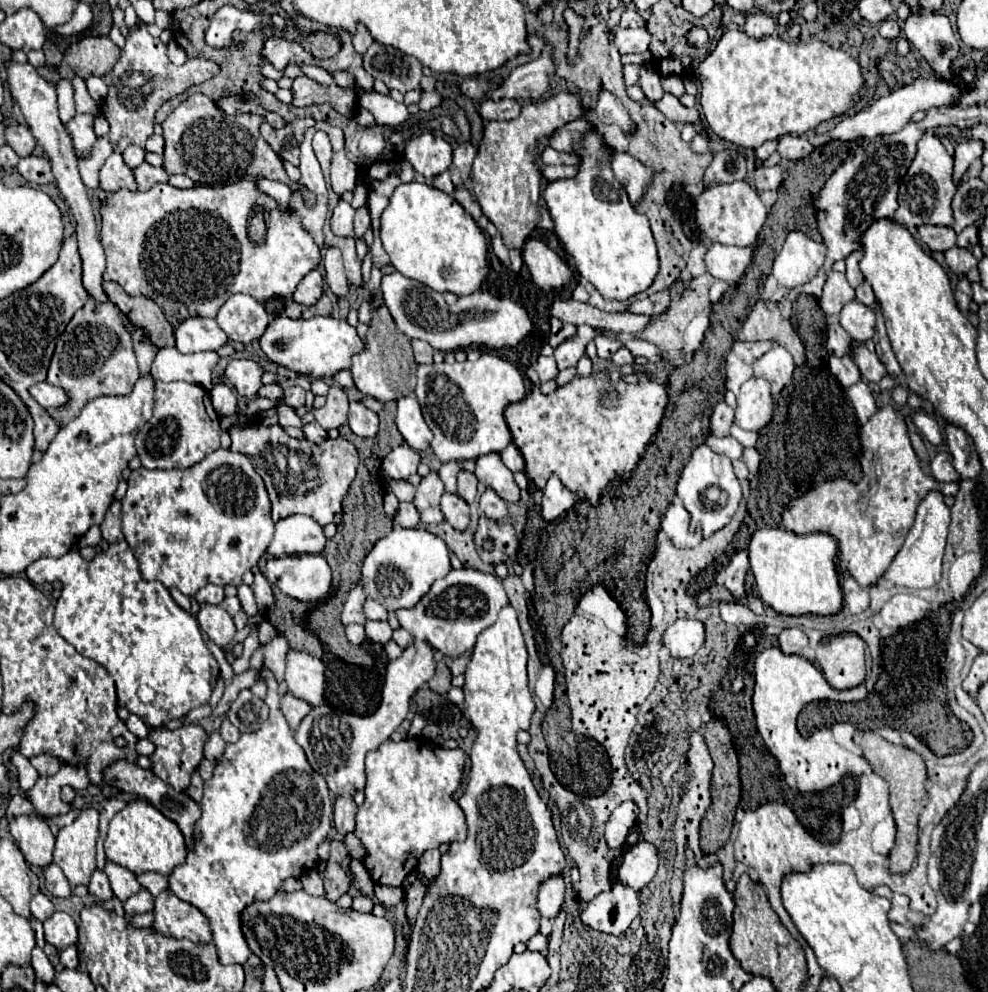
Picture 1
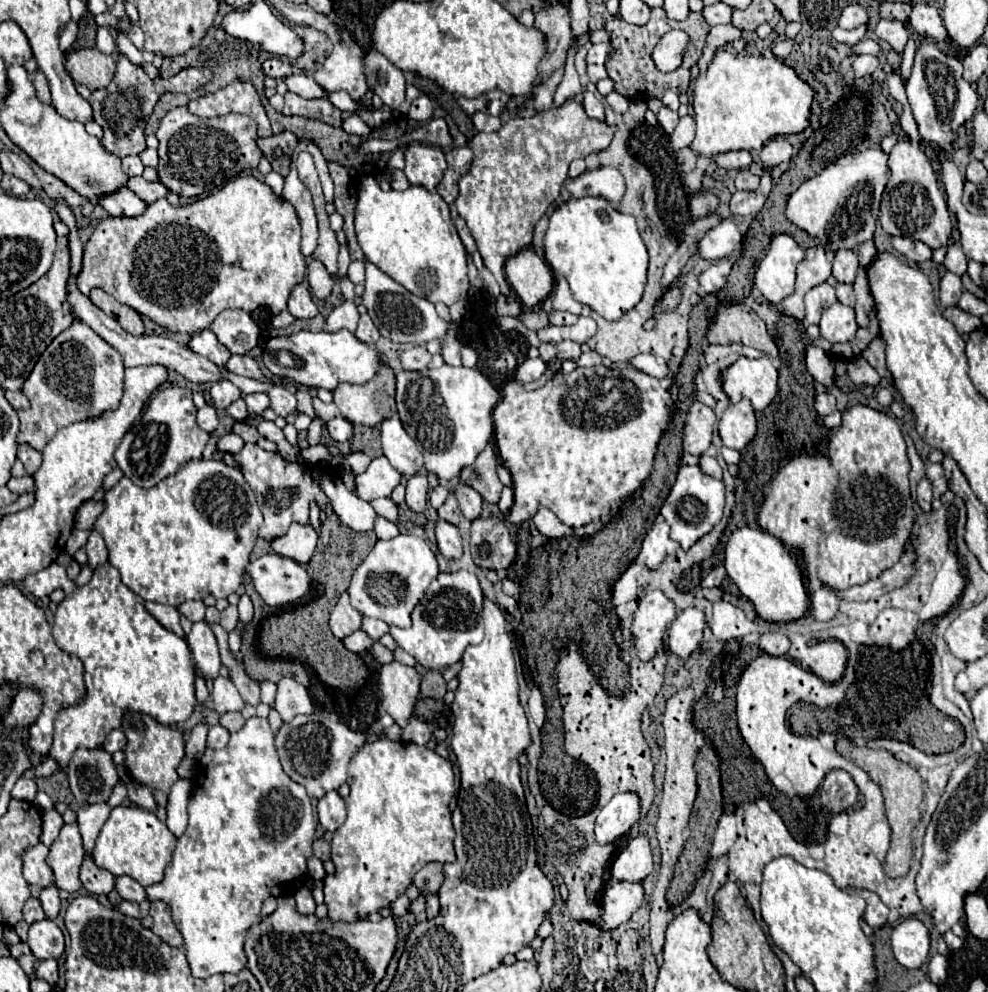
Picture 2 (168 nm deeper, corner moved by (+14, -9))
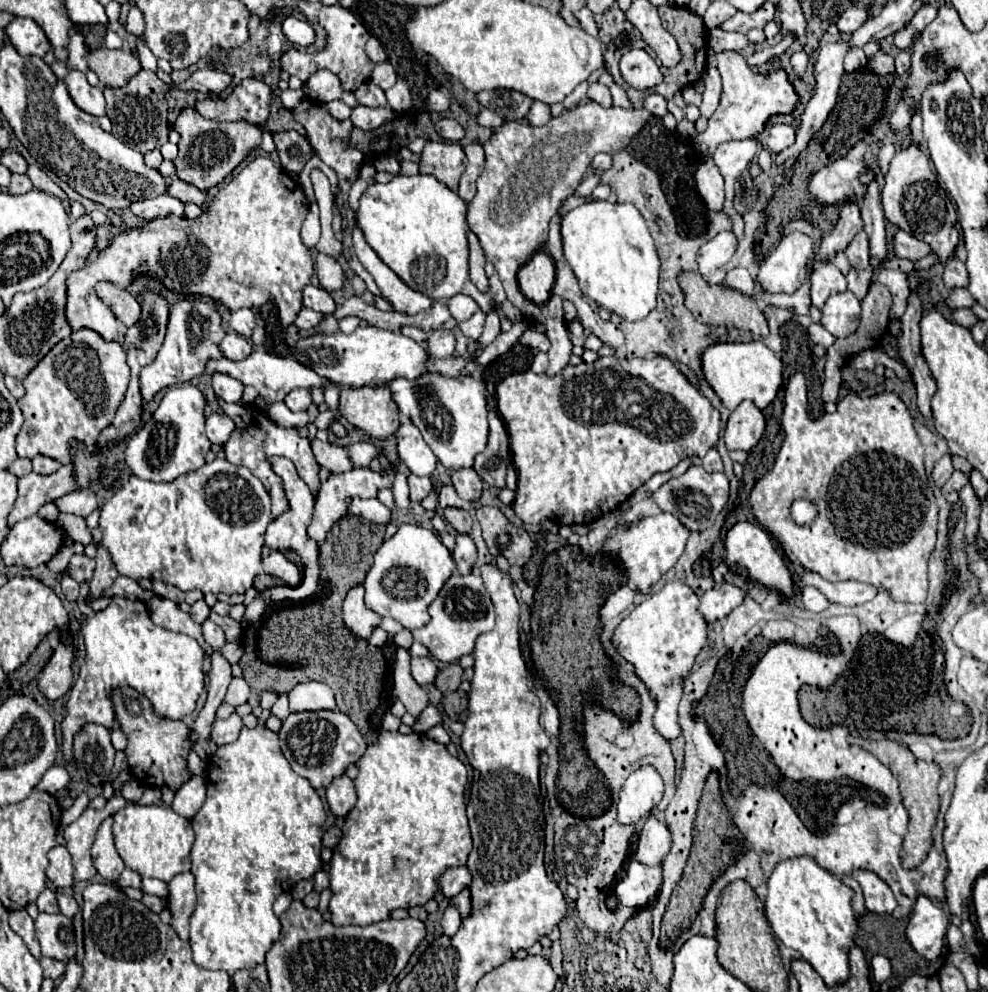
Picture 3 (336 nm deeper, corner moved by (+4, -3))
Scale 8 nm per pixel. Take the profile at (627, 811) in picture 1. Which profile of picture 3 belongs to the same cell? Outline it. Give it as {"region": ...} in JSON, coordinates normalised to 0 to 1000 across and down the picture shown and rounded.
{"region":[[[651,772],[643,776],[629,794],[624,810],[624,829],[627,831],[645,831],[651,823],[671,804],[671,788],[661,772]]]}

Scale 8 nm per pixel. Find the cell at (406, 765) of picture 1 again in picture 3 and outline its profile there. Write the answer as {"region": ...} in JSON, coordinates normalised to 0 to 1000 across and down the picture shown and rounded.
{"region":[[[386,736],[384,738],[384,748],[382,750],[376,750],[371,752],[369,760],[365,762],[365,766],[359,770],[363,774],[363,780],[359,784],[359,794],[361,794],[361,810],[359,815],[351,821],[349,825],[349,833],[347,833],[347,845],[345,849],[341,851],[341,855],[337,857],[337,865],[335,865],[335,877],[333,877],[333,883],[335,883],[335,911],[333,911],[333,917],[335,917],[335,929],[339,933],[351,933],[351,931],[361,931],[361,933],[373,933],[378,929],[386,929],[386,927],[392,927],[396,917],[400,915],[416,915],[416,913],[422,913],[422,911],[430,911],[432,907],[438,905],[438,901],[442,899],[442,893],[440,893],[440,885],[444,881],[448,881],[448,877],[456,875],[456,873],[469,873],[473,869],[473,863],[477,859],[477,839],[475,839],[475,833],[473,833],[473,823],[471,823],[471,792],[473,792],[473,776],[471,776],[471,770],[456,762],[452,758],[452,754],[440,746],[436,746],[432,740],[422,740],[422,738],[416,738],[416,740],[406,740],[406,738],[392,738],[392,736]]]}

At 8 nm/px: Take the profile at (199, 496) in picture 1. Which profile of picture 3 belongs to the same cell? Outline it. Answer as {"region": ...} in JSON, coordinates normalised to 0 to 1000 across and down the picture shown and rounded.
{"region":[[[218,462],[216,466],[167,488],[143,484],[133,478],[102,512],[100,532],[104,536],[102,548],[112,556],[120,579],[135,585],[163,585],[185,597],[199,593],[207,599],[226,597],[234,601],[246,599],[256,591],[256,583],[262,579],[268,532],[274,524],[274,500],[262,482],[258,482],[248,470],[238,470],[228,462]]]}

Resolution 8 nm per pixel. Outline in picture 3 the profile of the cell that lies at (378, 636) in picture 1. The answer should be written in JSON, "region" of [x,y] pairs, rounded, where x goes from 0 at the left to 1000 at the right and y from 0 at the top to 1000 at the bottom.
{"region":[[[402,653],[400,669],[398,669],[398,683],[400,683],[400,700],[410,710],[412,718],[418,724],[424,724],[426,718],[434,712],[434,704],[428,698],[428,694],[418,685],[414,677],[414,657],[410,653]]]}

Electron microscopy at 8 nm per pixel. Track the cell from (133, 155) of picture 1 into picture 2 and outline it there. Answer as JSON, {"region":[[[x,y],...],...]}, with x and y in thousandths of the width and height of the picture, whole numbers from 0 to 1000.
{"region":[[[127,157],[127,159],[122,159],[122,163],[124,163],[124,171],[131,177],[143,177],[145,171],[147,171],[147,167],[145,167],[141,157]]]}

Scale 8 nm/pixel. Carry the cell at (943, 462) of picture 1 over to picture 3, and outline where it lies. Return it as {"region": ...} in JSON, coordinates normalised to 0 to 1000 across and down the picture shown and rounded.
{"region":[[[967,474],[965,478],[963,478],[963,482],[956,486],[956,490],[954,490],[954,496],[959,498],[959,496],[965,496],[965,494],[973,494],[977,488],[979,488],[981,484],[979,484],[979,480],[975,478],[975,476],[971,476],[971,474]]]}

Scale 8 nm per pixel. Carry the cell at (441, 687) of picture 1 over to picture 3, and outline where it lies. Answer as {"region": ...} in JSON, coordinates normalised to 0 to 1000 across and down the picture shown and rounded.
{"region":[[[463,667],[446,673],[442,683],[440,683],[442,696],[446,696],[448,700],[450,698],[461,698],[465,694],[465,690],[467,690],[467,679],[469,679],[469,673]]]}

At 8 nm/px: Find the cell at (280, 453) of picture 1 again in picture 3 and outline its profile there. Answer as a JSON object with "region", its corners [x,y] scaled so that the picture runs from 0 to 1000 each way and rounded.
{"region":[[[272,460],[270,464],[272,464],[276,476],[286,484],[288,500],[290,500],[293,512],[290,512],[284,520],[280,520],[278,524],[274,524],[274,528],[272,528],[272,532],[270,532],[270,536],[268,536],[268,548],[270,548],[272,552],[276,552],[276,554],[299,554],[299,556],[305,560],[307,569],[309,569],[309,579],[307,579],[307,587],[305,587],[303,591],[299,591],[299,593],[284,590],[277,592],[276,595],[270,595],[270,597],[266,597],[266,599],[260,599],[260,603],[248,613],[246,627],[250,629],[262,627],[265,622],[267,622],[268,613],[270,613],[272,609],[284,605],[284,603],[286,603],[286,605],[288,605],[288,603],[290,603],[290,605],[309,605],[309,603],[313,603],[313,601],[319,597],[319,593],[321,593],[321,583],[323,583],[323,577],[321,577],[321,556],[315,556],[315,554],[317,554],[317,546],[311,542],[311,528],[315,526],[319,500],[315,498],[313,490],[303,482],[303,478],[301,478],[301,474],[299,474],[299,470],[297,470],[295,464],[290,464],[290,462],[286,462],[286,460]]]}

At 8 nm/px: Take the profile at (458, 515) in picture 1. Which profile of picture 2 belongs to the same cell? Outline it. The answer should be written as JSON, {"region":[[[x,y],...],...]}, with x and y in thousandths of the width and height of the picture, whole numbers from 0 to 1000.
{"region":[[[444,524],[440,530],[440,540],[442,540],[444,556],[452,565],[465,565],[469,560],[469,548],[467,548],[467,538],[463,530]]]}

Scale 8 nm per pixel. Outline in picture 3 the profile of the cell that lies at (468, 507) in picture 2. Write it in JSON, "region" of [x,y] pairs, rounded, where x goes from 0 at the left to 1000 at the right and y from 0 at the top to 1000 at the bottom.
{"region":[[[461,474],[456,476],[456,484],[459,490],[463,494],[463,498],[473,504],[473,506],[483,506],[487,502],[489,496],[489,484],[481,478],[481,474]]]}

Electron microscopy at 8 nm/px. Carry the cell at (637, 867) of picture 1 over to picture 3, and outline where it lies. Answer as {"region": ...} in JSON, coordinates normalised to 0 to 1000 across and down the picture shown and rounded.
{"region":[[[659,821],[647,841],[647,851],[641,867],[653,873],[667,873],[671,871],[677,855],[679,855],[679,841],[675,837],[675,831]]]}

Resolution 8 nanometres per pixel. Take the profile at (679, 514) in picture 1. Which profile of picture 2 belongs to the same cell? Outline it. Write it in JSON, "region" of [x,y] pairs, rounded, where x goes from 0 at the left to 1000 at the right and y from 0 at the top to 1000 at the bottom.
{"region":[[[665,520],[663,526],[661,526],[661,532],[651,542],[651,548],[649,548],[649,556],[645,560],[645,567],[647,569],[653,569],[657,575],[663,575],[685,552],[687,552],[687,548],[677,542],[677,530],[675,530],[675,526],[669,520]]]}

